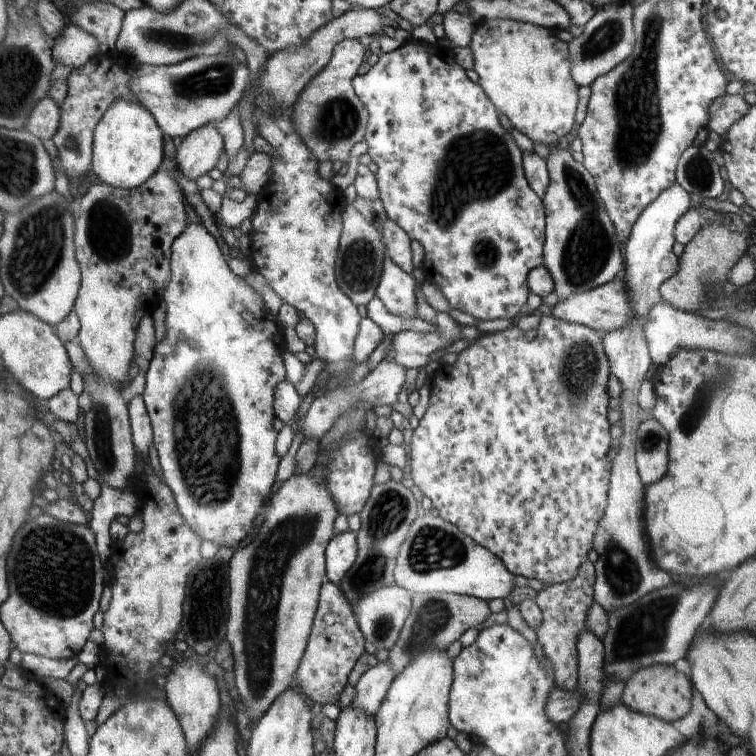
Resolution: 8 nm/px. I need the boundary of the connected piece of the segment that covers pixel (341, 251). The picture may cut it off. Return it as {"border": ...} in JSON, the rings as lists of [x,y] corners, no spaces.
{"border":[[[347,205],[342,215],[341,235],[335,260],[337,285],[356,306],[366,304],[375,296],[375,288],[381,275],[381,266],[386,254],[385,244],[378,229],[352,205]]]}

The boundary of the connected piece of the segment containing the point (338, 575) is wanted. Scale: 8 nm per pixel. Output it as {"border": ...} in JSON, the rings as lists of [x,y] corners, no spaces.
{"border":[[[349,530],[335,534],[325,550],[326,580],[338,586],[357,556],[356,535]]]}

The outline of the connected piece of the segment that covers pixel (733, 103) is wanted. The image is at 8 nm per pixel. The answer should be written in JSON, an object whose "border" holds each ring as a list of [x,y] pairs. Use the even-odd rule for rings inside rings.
{"border":[[[724,93],[716,97],[708,107],[709,130],[725,136],[730,127],[738,122],[748,111],[751,105],[746,103],[742,94],[729,95]]]}

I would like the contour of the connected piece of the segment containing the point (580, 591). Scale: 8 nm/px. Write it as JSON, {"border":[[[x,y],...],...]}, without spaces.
{"border":[[[586,559],[578,569],[578,574],[572,580],[563,583],[554,583],[533,594],[535,603],[542,611],[542,624],[534,630],[537,634],[537,640],[542,644],[545,658],[551,662],[553,668],[553,677],[555,686],[565,691],[574,691],[578,684],[579,660],[577,655],[577,642],[579,634],[585,629],[588,611],[594,604],[593,586],[595,583],[595,566],[594,563]]]}

